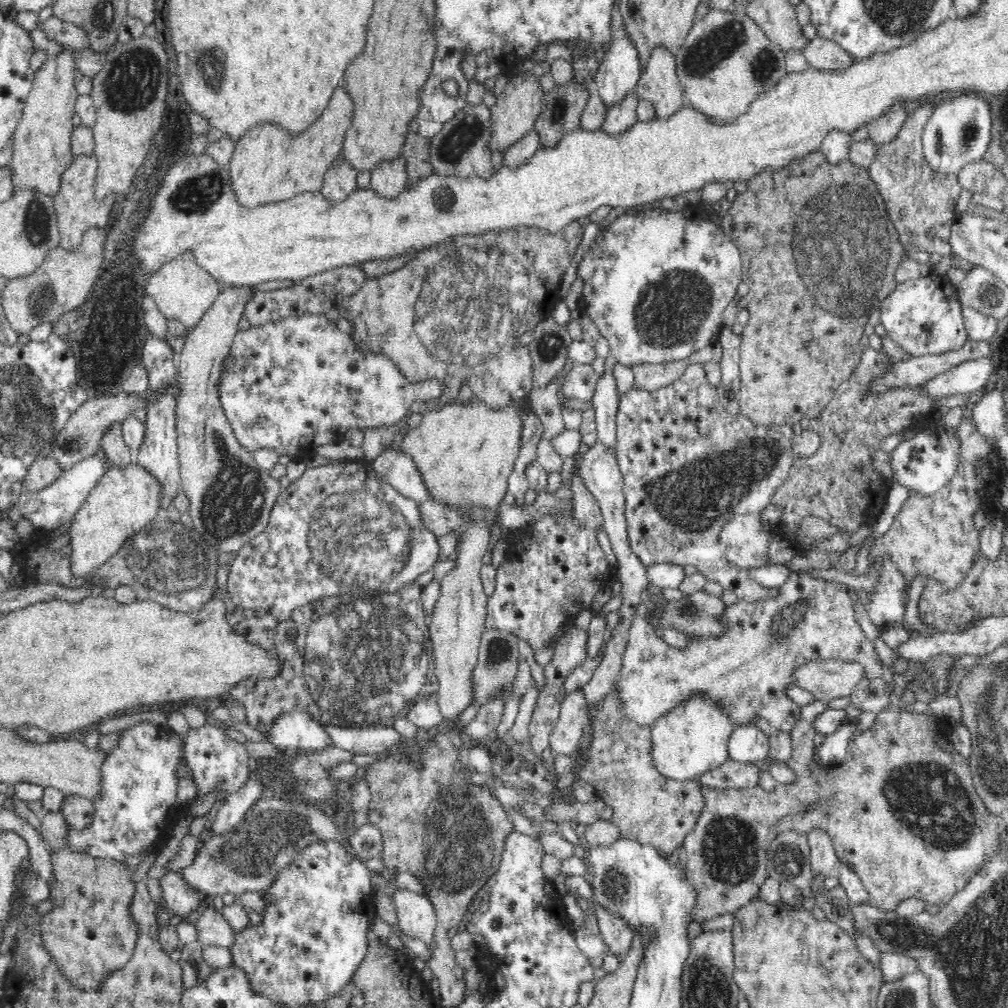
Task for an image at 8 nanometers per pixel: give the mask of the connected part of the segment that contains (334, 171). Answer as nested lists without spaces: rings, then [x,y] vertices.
[[[341,153],[329,164],[324,175],[321,191],[330,199],[338,201],[356,190],[358,169]]]

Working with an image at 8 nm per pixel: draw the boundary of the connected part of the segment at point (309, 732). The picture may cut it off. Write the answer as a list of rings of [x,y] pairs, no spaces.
[[[306,710],[288,711],[278,715],[265,733],[272,746],[285,749],[295,749],[296,746],[321,749],[331,742],[321,724]]]

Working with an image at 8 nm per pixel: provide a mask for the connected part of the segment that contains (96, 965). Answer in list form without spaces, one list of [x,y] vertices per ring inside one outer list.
[[[54,809],[44,810],[40,815],[40,835],[47,846],[51,848],[51,864],[57,876],[57,884],[50,889],[50,901],[54,908],[43,918],[43,940],[48,951],[55,956],[60,969],[78,983],[82,989],[98,991],[101,978],[108,972],[130,960],[134,946],[136,946],[136,930],[132,930],[128,921],[128,902],[134,896],[138,885],[132,881],[132,872],[125,863],[114,860],[95,860],[77,852],[69,852],[65,848],[63,836],[71,827],[64,820],[64,815]]]

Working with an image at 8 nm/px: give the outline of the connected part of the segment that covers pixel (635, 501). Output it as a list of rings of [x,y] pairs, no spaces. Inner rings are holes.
[[[683,374],[679,379],[668,384],[668,386],[662,387],[654,392],[645,390],[644,387],[638,387],[635,385],[626,390],[624,394],[620,394],[620,400],[618,400],[618,410],[616,414],[616,443],[613,446],[615,451],[615,458],[618,462],[620,473],[622,474],[622,486],[625,496],[624,503],[624,518],[626,523],[626,535],[628,535],[629,549],[640,559],[640,562],[644,566],[656,564],[656,563],[672,563],[676,566],[686,566],[686,563],[690,563],[690,566],[694,566],[698,571],[709,575],[714,580],[717,580],[724,589],[729,589],[735,592],[739,599],[745,601],[753,601],[757,598],[767,599],[766,588],[760,586],[755,580],[749,577],[748,571],[740,573],[740,570],[733,564],[729,564],[725,560],[725,547],[720,542],[719,534],[722,528],[732,518],[743,516],[749,516],[758,514],[761,510],[764,510],[768,504],[772,503],[772,498],[780,486],[782,486],[783,480],[789,476],[791,466],[795,461],[794,450],[792,449],[793,438],[795,436],[793,430],[772,430],[772,428],[766,428],[766,434],[758,434],[758,425],[754,426],[752,422],[743,417],[741,413],[732,414],[724,404],[720,402],[719,393],[714,384],[710,384],[704,376],[700,374],[696,380],[690,378],[690,374]]]

